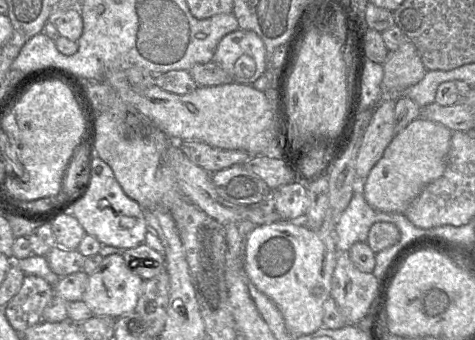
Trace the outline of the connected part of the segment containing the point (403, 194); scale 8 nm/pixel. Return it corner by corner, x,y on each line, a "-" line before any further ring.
424,118
415,119
397,133
363,181
363,194
368,205
384,213
404,213
428,184
443,175
452,133
441,123

